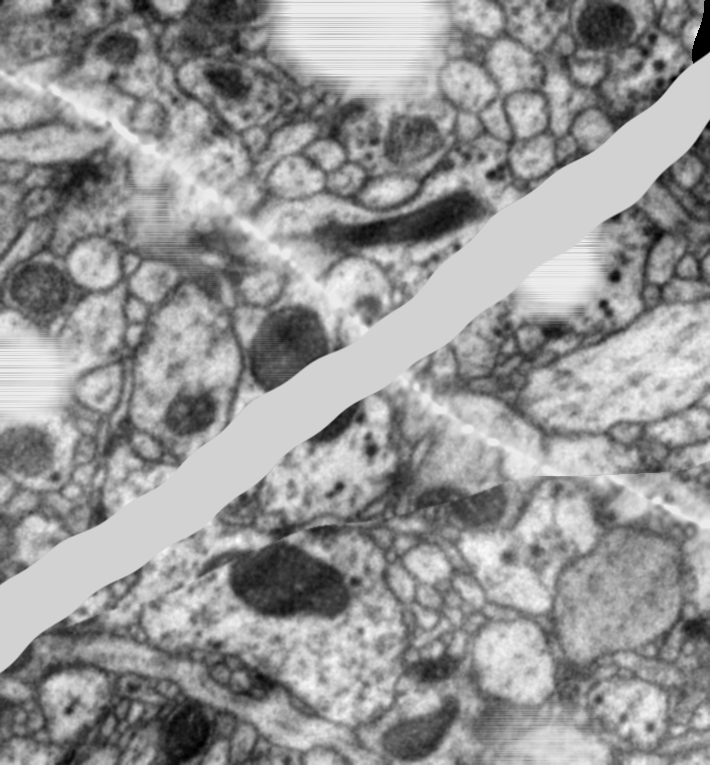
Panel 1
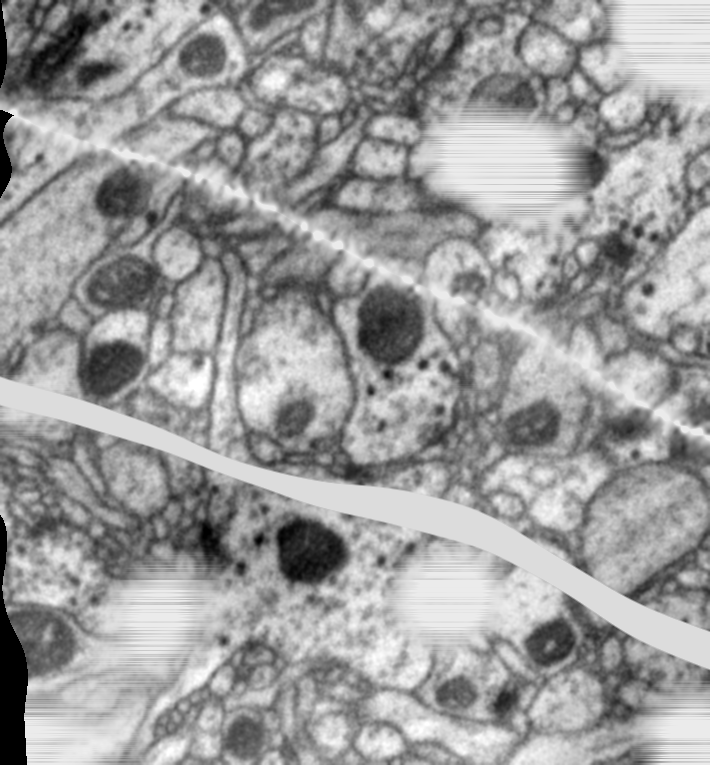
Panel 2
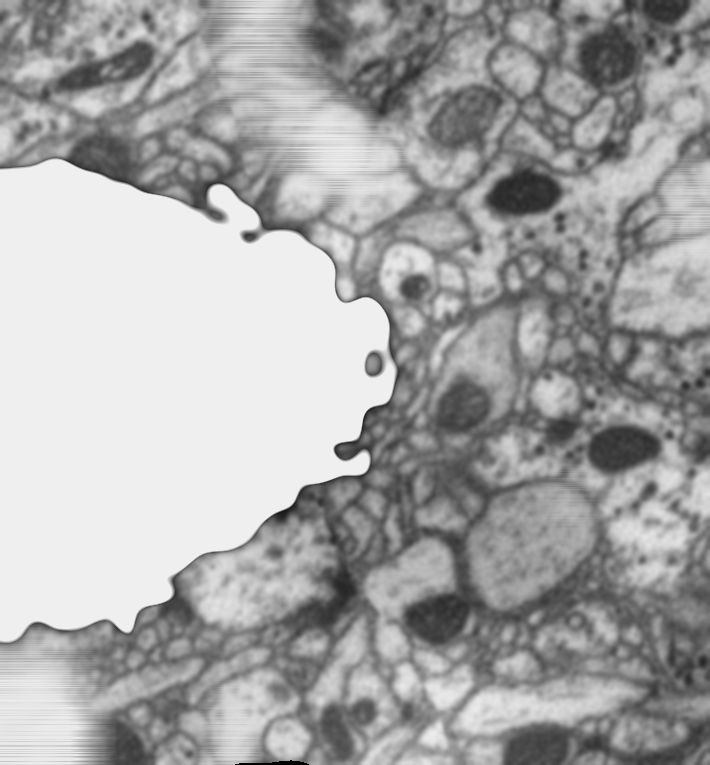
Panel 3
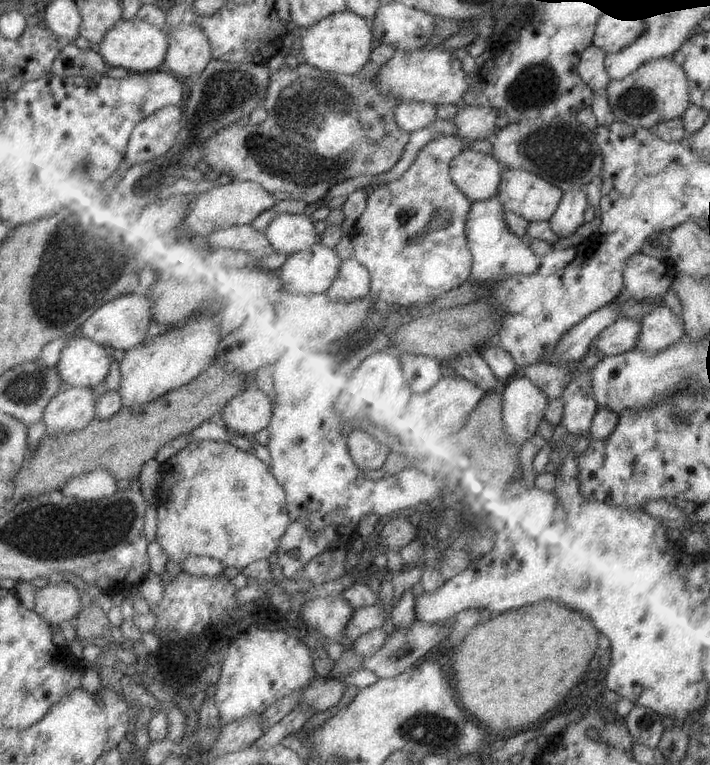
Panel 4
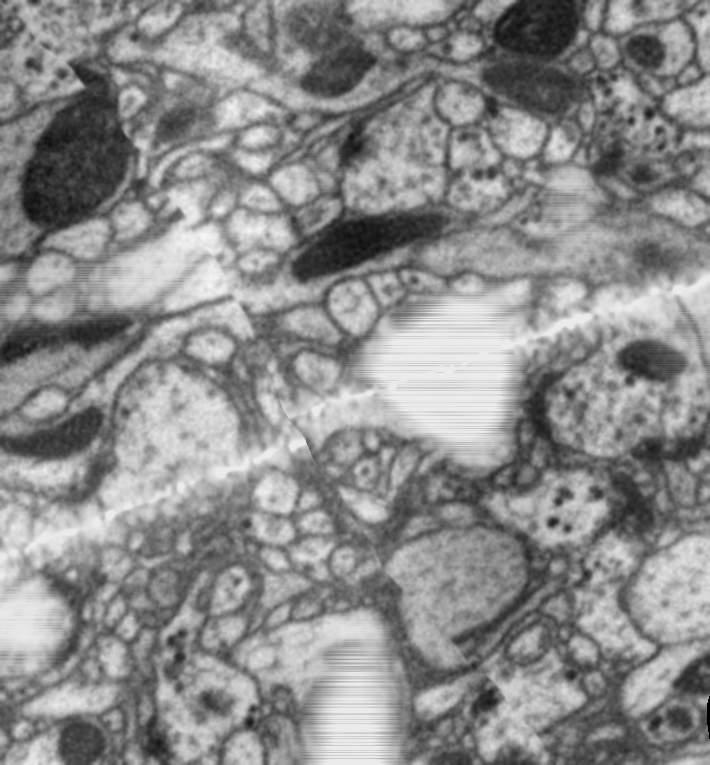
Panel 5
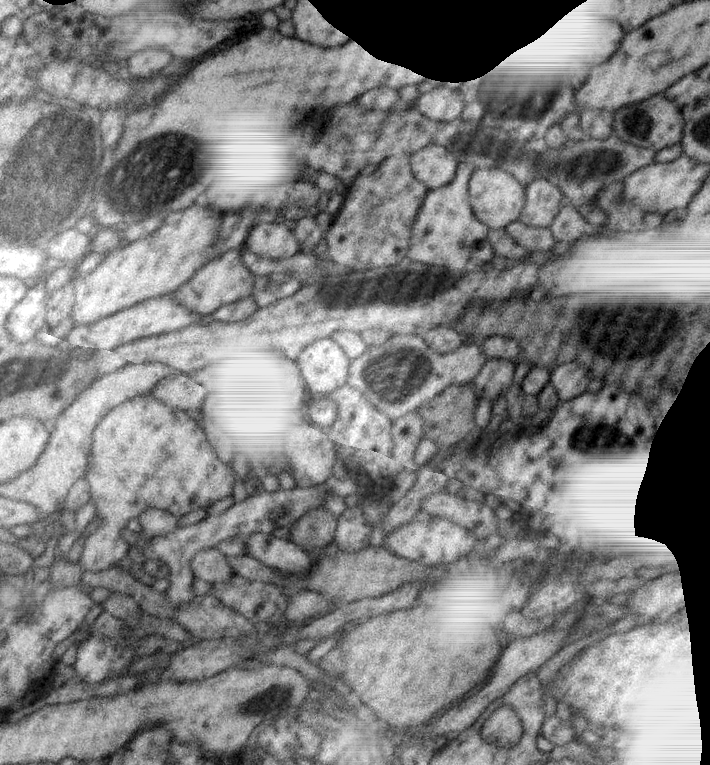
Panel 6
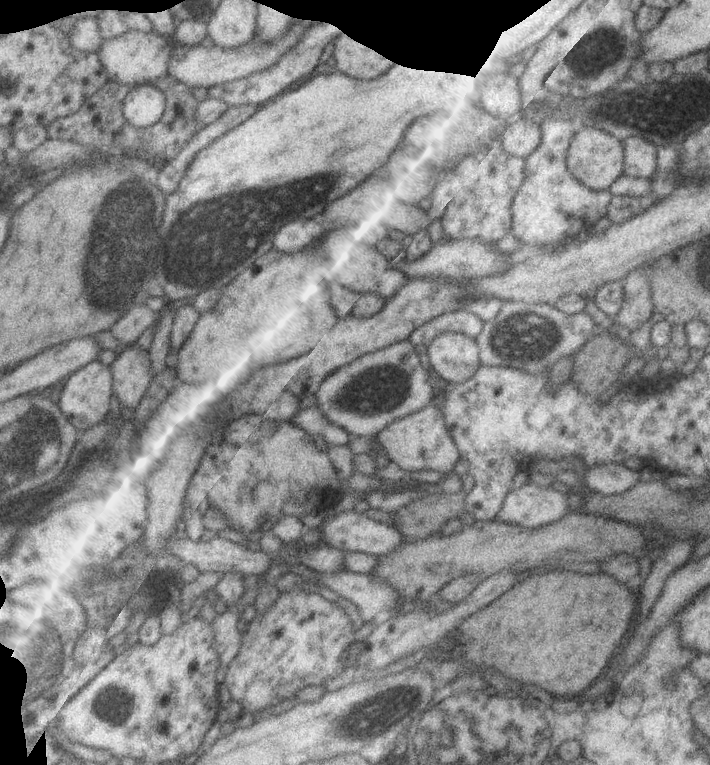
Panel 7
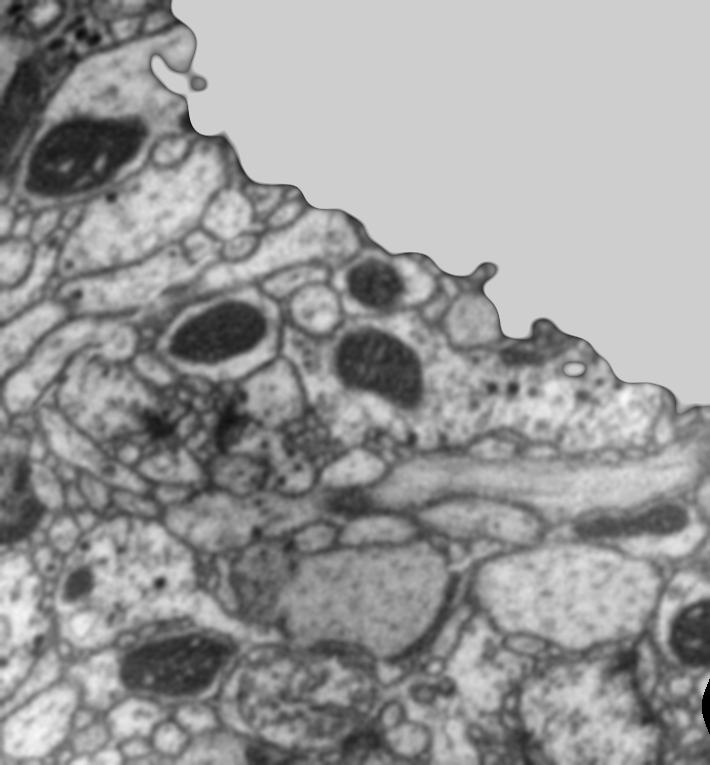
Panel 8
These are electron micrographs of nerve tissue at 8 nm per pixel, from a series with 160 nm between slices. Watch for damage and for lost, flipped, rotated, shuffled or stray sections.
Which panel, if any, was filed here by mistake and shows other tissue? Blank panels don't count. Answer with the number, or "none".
none

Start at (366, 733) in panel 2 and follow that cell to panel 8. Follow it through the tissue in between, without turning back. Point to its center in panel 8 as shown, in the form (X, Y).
(168, 739)

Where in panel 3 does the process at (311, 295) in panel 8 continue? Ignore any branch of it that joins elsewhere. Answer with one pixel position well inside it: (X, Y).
(406, 275)

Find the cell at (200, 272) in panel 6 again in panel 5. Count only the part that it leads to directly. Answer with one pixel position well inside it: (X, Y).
(247, 230)

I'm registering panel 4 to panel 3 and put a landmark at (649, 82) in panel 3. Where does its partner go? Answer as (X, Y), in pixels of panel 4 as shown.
(619, 179)

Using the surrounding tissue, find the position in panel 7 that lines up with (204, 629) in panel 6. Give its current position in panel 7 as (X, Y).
(355, 629)

